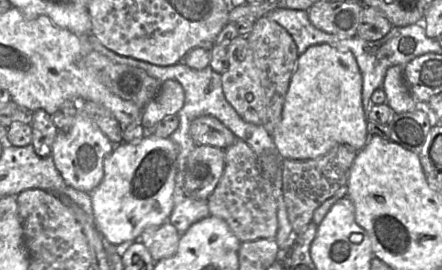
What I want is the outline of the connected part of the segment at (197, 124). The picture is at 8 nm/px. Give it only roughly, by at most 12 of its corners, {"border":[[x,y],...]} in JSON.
{"border":[[217,118],[190,124],[196,145],[227,149],[236,136]]}

